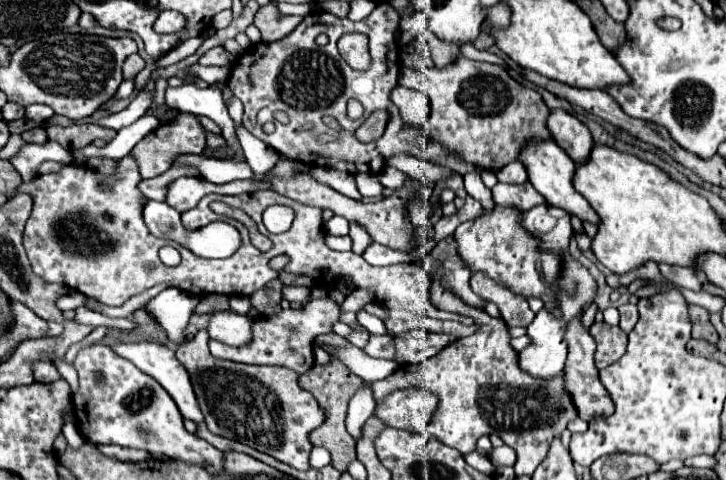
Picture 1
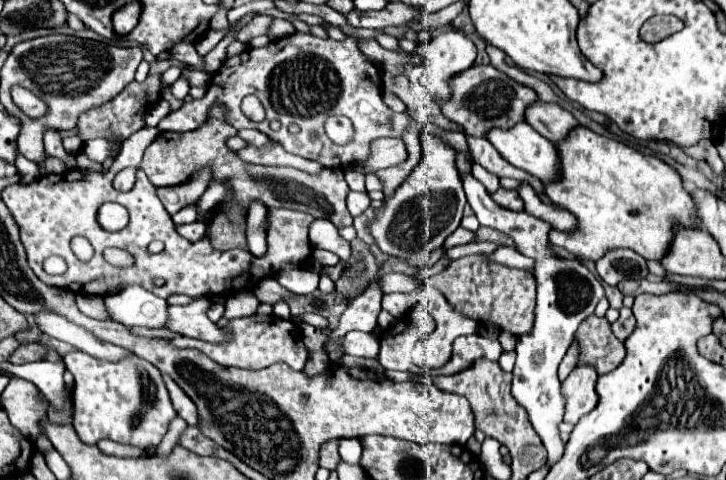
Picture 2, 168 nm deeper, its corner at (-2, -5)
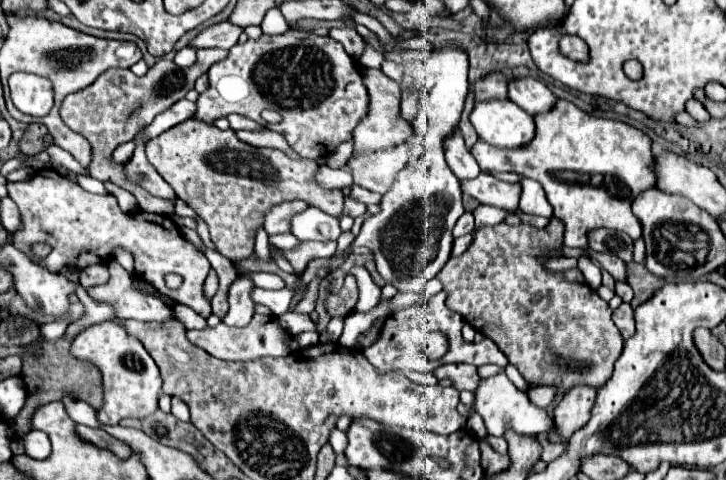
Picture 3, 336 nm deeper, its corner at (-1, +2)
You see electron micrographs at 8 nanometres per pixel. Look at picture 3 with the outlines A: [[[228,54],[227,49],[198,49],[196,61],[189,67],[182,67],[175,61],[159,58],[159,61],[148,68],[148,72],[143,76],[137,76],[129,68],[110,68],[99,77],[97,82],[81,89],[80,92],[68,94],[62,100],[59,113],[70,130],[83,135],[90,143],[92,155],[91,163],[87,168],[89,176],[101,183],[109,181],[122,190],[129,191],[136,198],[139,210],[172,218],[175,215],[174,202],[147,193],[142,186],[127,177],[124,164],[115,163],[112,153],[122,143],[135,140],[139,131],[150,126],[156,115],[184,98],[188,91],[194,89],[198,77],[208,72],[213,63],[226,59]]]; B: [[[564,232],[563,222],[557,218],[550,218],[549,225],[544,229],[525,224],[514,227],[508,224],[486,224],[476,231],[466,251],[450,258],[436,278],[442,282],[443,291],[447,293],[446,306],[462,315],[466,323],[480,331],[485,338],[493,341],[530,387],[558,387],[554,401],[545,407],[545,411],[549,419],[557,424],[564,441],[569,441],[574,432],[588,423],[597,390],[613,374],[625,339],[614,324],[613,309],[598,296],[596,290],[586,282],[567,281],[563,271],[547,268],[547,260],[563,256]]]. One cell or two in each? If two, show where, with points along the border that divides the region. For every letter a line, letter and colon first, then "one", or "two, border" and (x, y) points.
A: one
B: two, border (596, 390), (588, 385), (571, 387), (554, 408), (553, 420)

